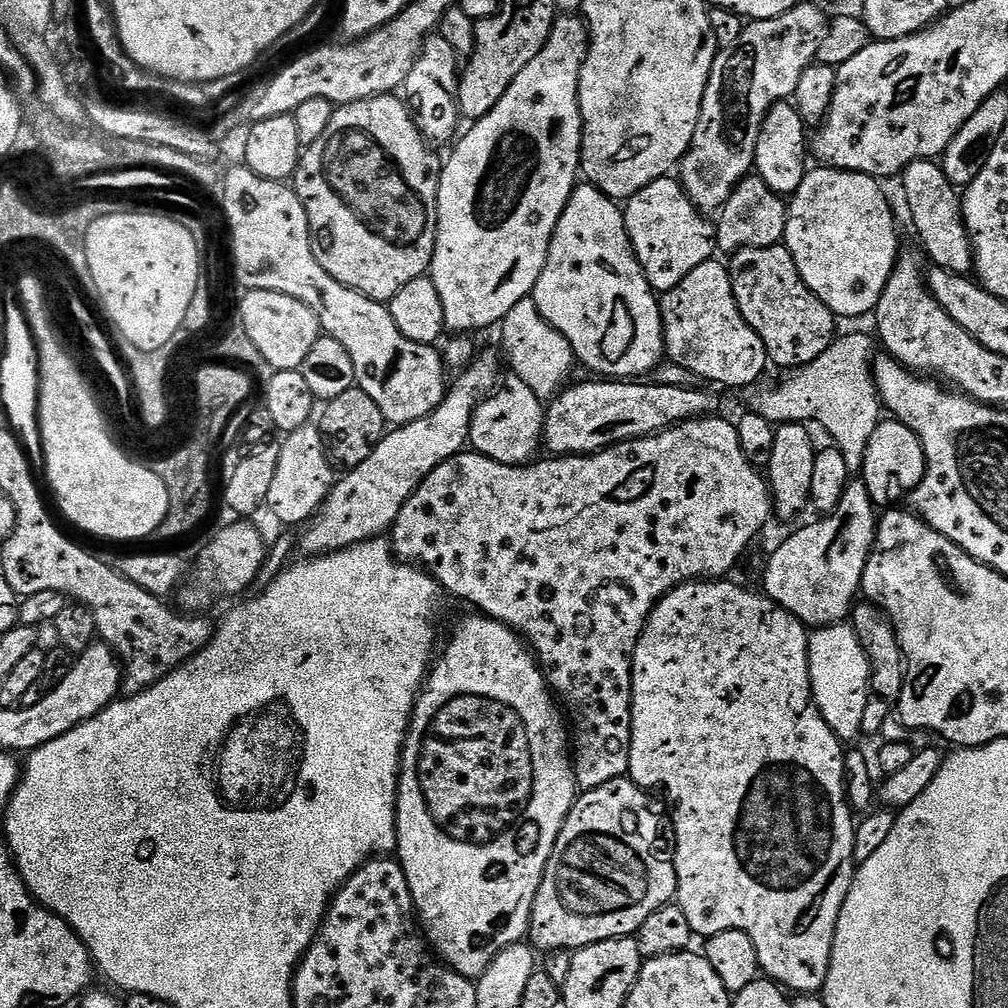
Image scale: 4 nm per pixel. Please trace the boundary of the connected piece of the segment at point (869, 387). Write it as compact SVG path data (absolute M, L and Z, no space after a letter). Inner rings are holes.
M852 332L849 336L837 335L818 359L785 375L788 377L781 384L766 389L754 404L754 411L774 426L785 423L784 412L793 412L796 415L793 417L800 422L813 420L821 424L836 439L834 448L845 456L846 466L852 474L861 471L867 444L882 421L882 401L872 376L878 344L869 336L860 332Z

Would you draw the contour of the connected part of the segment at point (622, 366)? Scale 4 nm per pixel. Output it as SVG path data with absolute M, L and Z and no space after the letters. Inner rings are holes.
M587 182L577 183L575 190L570 194L570 202L566 202L566 210L562 210L562 218L558 218L558 226L552 235L552 241L548 247L548 257L546 258L546 266L542 270L542 274L538 278L538 282L534 286L531 297L533 302L538 306L538 310L542 314L542 318L546 318L546 322L550 326L554 326L554 330L558 330L558 334L562 334L562 338L566 338L566 342L570 342L572 347L572 355L577 361L580 360L589 368L589 373L595 374L600 378L611 378L617 382L628 382L633 378L644 378L647 374L655 373L665 359L664 350L664 323L662 322L662 314L660 313L660 301L657 293L652 291L648 285L648 279L644 277L642 266L638 262L638 258L632 249L632 243L628 237L626 230L626 222L624 221L624 213L621 205L613 200L604 192L599 192L594 185Z

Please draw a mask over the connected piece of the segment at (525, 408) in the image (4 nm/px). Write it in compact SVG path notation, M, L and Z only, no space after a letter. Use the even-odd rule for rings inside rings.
M515 374L506 376L503 377L504 385L502 380L499 387L485 396L474 410L468 438L471 447L486 458L503 464L524 466L535 461L538 456L536 451L541 451L546 408L541 397L536 396L534 390L530 390L526 382L522 382L522 378L518 378Z

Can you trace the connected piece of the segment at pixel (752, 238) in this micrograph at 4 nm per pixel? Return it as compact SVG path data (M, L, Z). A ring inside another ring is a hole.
M755 174L745 176L743 182L735 188L724 207L718 213L716 229L716 246L722 253L735 254L743 248L769 248L780 244L784 239L788 221L788 204L762 182Z

